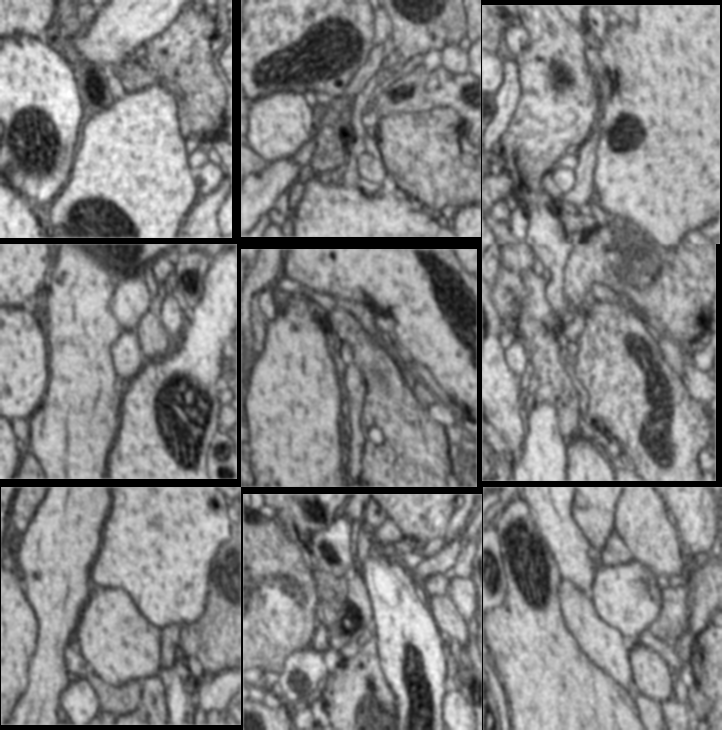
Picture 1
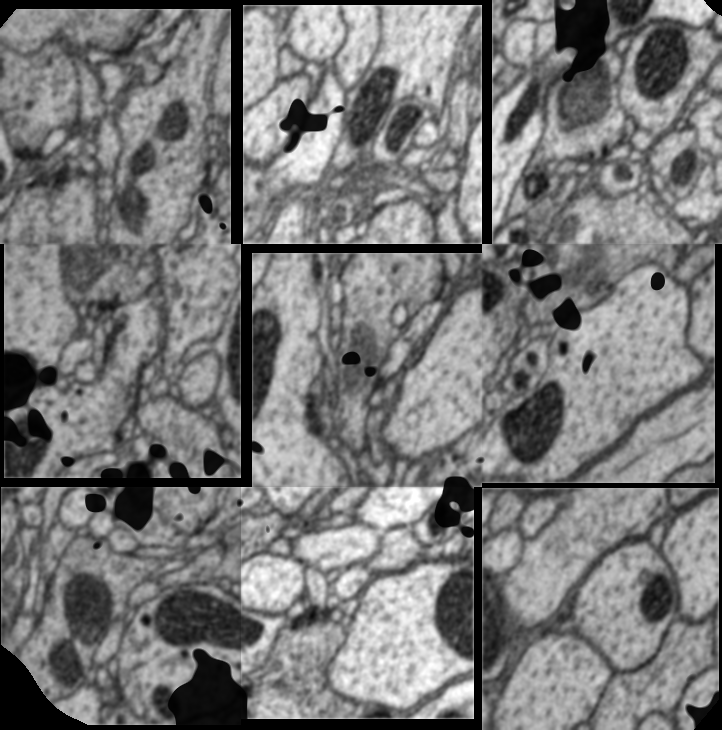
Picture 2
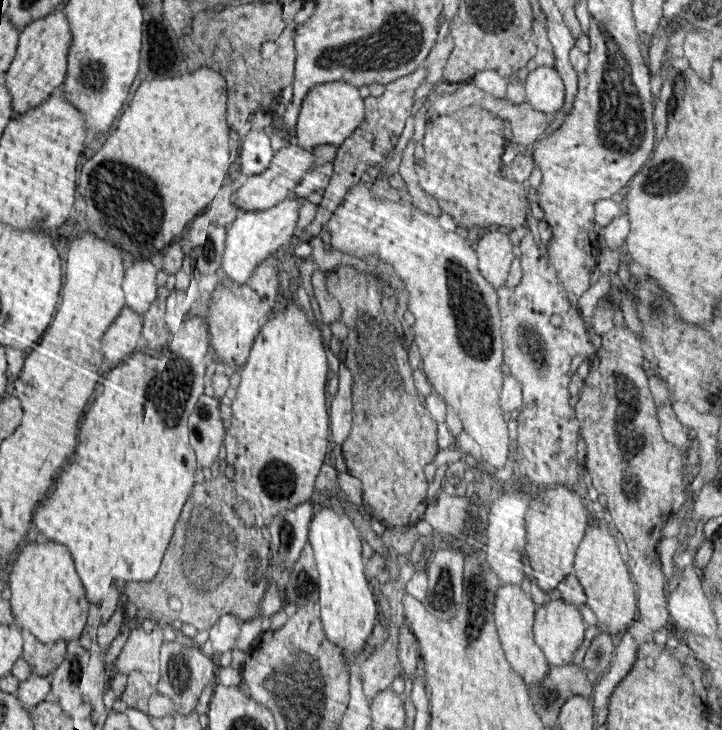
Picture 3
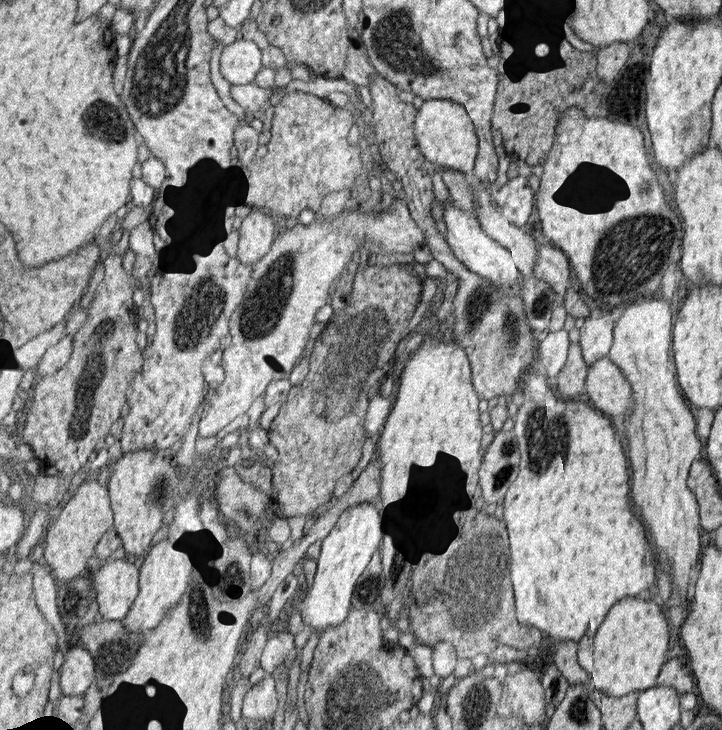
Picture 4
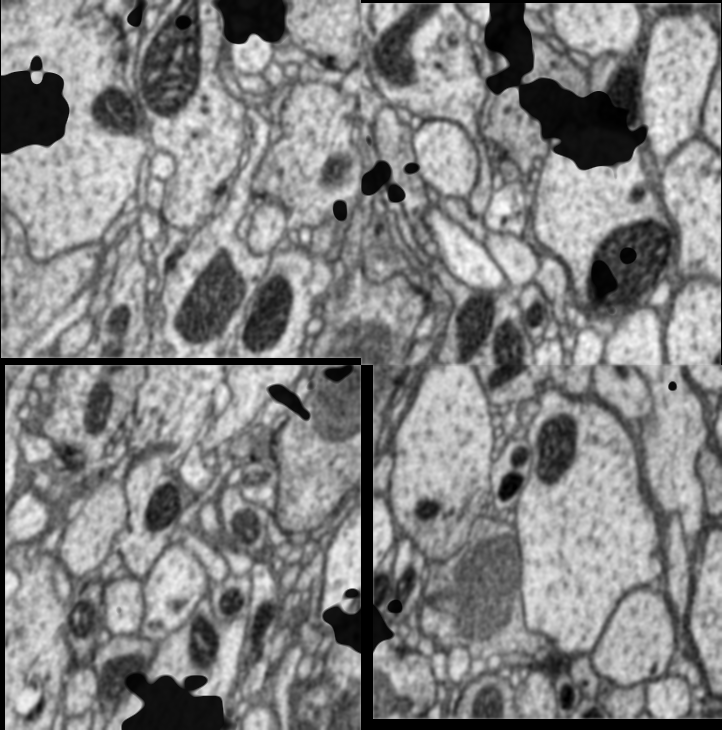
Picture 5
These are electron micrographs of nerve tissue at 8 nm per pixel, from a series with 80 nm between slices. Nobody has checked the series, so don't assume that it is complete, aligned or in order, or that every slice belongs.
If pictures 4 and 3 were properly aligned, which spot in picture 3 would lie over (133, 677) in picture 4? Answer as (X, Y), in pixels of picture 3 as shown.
(517, 714)

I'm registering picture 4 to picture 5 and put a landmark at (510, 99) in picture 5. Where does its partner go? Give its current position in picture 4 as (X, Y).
(520, 94)

